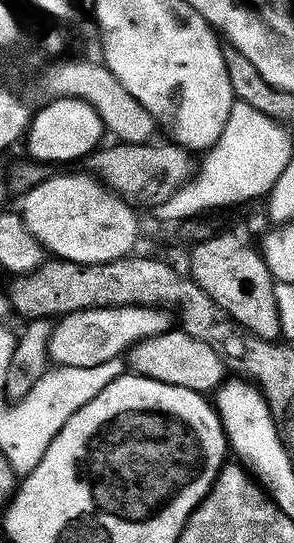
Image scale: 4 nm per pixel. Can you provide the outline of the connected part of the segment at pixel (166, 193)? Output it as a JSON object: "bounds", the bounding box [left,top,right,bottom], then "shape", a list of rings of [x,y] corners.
{"bounds":[85,142,193,210],"shape":[[[111,142],[111,145],[100,146],[86,157],[85,165],[92,177],[98,183],[102,184],[104,188],[112,191],[115,195],[120,196],[124,202],[131,205],[136,210],[142,208],[154,209],[160,204],[164,204],[170,196],[178,190],[180,186],[187,183],[193,175],[193,164],[191,168],[192,153],[184,147],[180,147],[173,142],[163,144],[160,148],[154,148],[154,143],[148,142],[146,144],[124,144],[122,142]]]}

